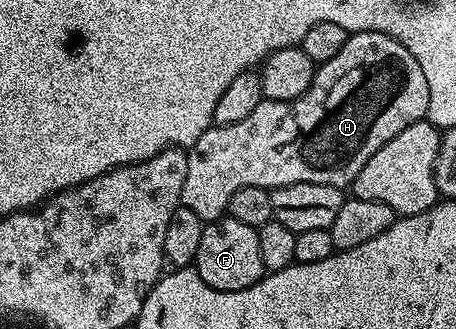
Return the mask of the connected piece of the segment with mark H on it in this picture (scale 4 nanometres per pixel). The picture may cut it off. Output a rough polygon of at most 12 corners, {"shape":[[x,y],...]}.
{"shape":[[349,34],[294,101],[187,148],[205,224],[243,187],[347,188],[427,116],[418,61]]}

